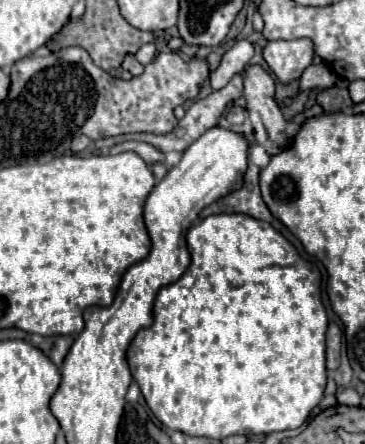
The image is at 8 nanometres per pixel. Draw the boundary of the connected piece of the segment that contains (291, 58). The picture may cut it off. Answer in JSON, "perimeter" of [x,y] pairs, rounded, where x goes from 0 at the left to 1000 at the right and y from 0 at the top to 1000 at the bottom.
{"perimeter":[[[825,83],[803,92],[737,92],[721,110],[721,128],[764,173],[770,187],[792,187],[825,173],[863,128],[863,101],[852,88]]]}

